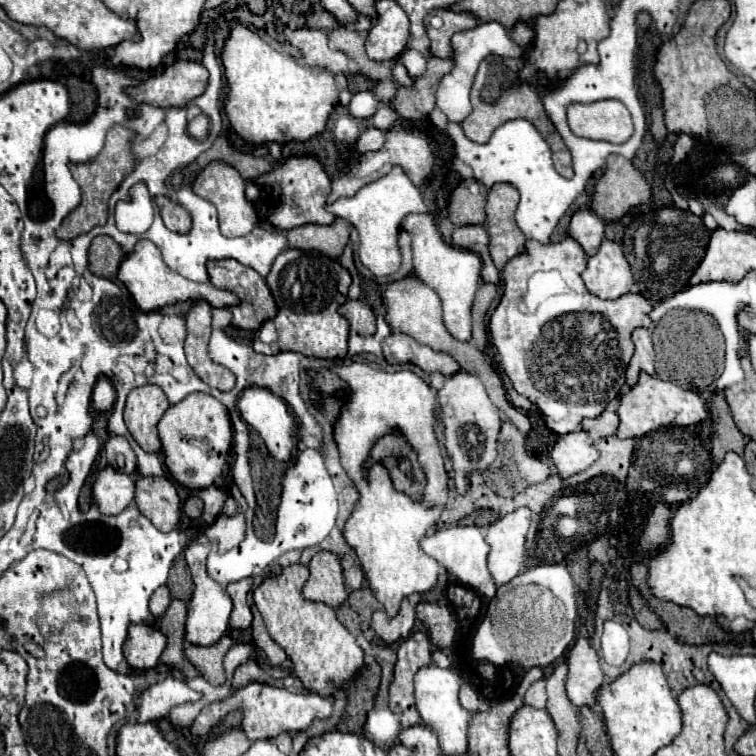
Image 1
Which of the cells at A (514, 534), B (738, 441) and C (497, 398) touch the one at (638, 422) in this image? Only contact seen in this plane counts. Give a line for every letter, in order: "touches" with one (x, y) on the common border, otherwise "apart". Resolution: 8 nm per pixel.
A: apart
B: touches (709, 408)
C: apart

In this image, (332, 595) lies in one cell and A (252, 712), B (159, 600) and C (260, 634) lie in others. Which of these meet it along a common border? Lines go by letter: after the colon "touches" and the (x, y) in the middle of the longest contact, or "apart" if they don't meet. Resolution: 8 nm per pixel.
A: apart
B: apart
C: apart

